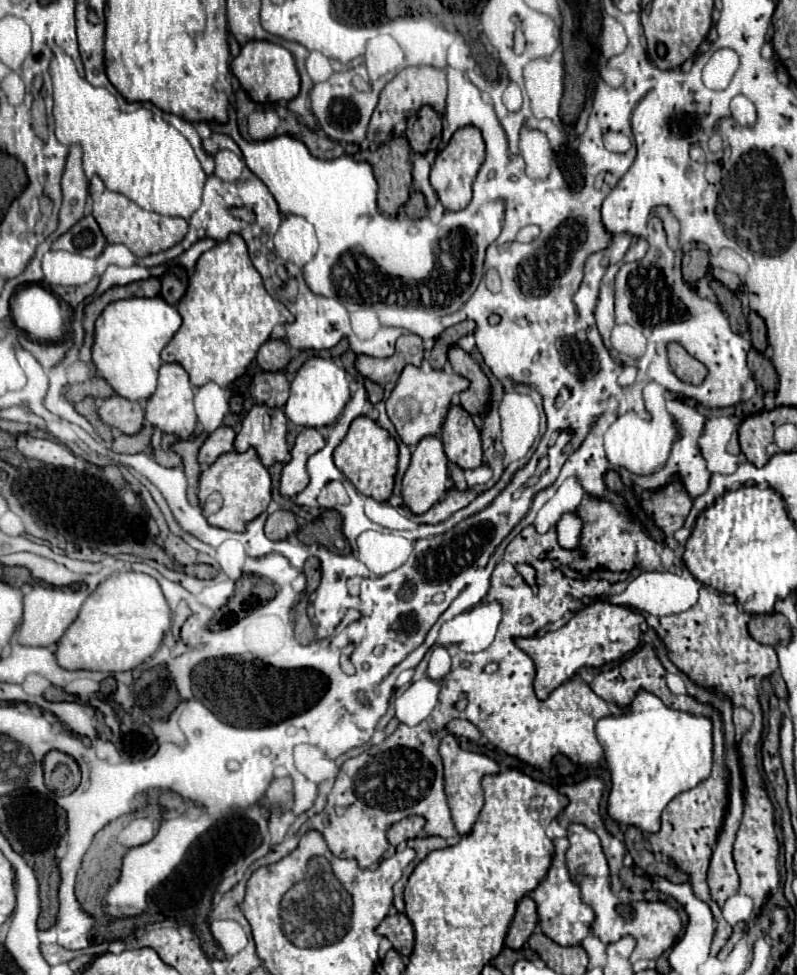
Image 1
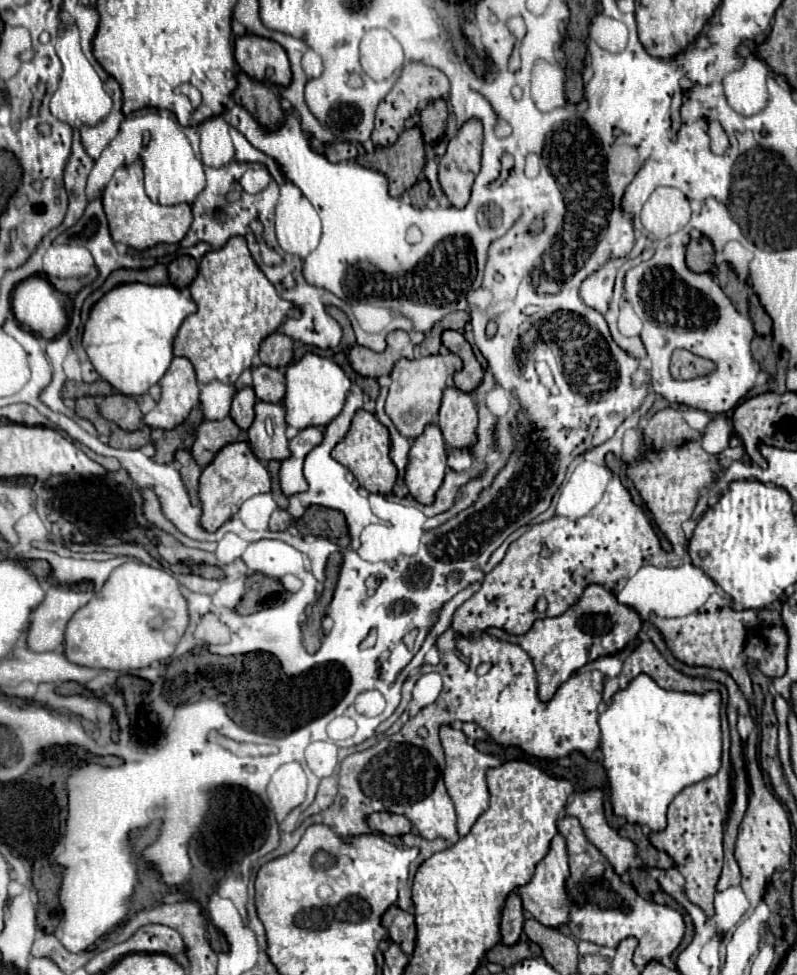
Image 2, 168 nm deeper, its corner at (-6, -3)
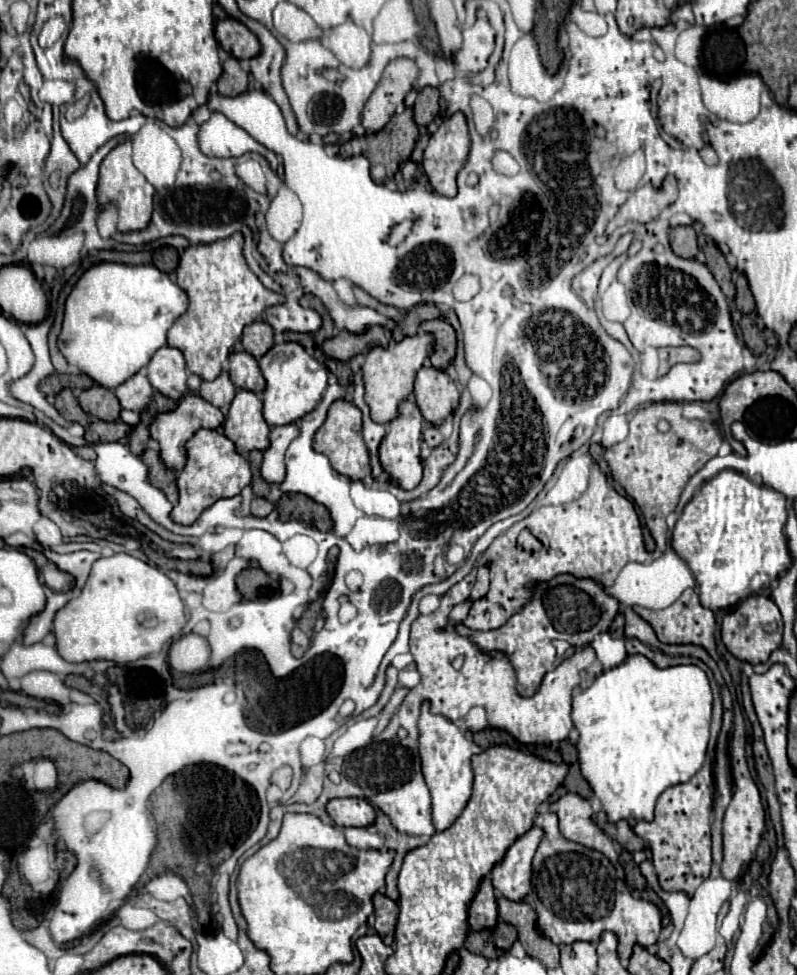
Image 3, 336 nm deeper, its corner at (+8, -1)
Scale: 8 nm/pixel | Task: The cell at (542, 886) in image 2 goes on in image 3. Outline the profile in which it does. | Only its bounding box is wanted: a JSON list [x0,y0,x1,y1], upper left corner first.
[491,826,541,900]

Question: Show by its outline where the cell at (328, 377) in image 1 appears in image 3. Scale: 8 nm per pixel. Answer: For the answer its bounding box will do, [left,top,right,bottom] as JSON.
[259,342,327,426]

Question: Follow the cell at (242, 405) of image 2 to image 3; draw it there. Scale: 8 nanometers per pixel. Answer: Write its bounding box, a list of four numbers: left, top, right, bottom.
[171,428,251,524]

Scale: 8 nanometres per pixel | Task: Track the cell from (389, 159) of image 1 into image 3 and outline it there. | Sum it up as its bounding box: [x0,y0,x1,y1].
[348,108,419,184]

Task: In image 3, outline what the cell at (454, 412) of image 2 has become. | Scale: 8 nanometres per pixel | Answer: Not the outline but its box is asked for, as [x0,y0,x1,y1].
[415,366,459,424]

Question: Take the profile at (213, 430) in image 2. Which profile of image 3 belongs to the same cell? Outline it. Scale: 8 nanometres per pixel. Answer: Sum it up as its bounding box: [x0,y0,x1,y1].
[149,394,225,472]

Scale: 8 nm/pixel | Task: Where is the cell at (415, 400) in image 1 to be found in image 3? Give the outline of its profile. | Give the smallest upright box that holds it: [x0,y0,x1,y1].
[363,332,433,424]

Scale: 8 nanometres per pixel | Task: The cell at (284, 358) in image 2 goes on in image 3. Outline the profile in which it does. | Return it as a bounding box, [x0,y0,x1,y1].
[241,320,273,358]

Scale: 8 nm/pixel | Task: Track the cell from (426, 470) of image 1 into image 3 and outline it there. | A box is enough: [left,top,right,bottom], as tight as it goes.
[379,400,423,490]

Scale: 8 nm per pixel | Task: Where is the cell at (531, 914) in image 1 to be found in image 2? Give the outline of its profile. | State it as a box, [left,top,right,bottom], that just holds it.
[501,892,525,946]

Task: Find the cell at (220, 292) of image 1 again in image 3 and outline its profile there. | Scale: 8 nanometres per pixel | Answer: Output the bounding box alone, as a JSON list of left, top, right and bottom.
[167,232,285,380]

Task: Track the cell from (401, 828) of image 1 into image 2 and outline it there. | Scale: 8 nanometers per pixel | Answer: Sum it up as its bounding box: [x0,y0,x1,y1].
[369,812,411,836]

